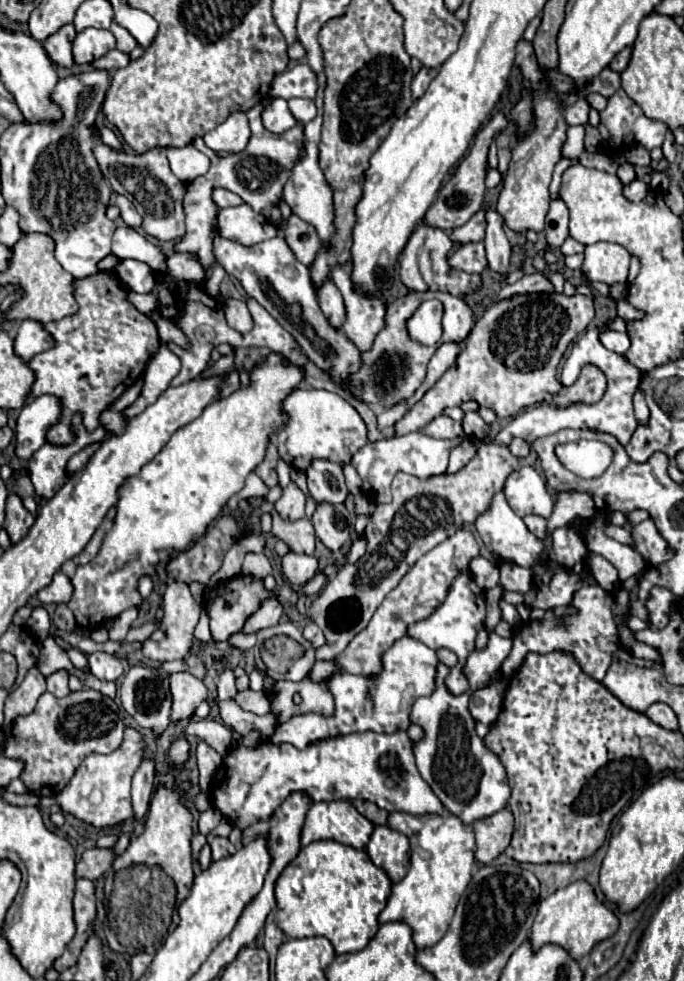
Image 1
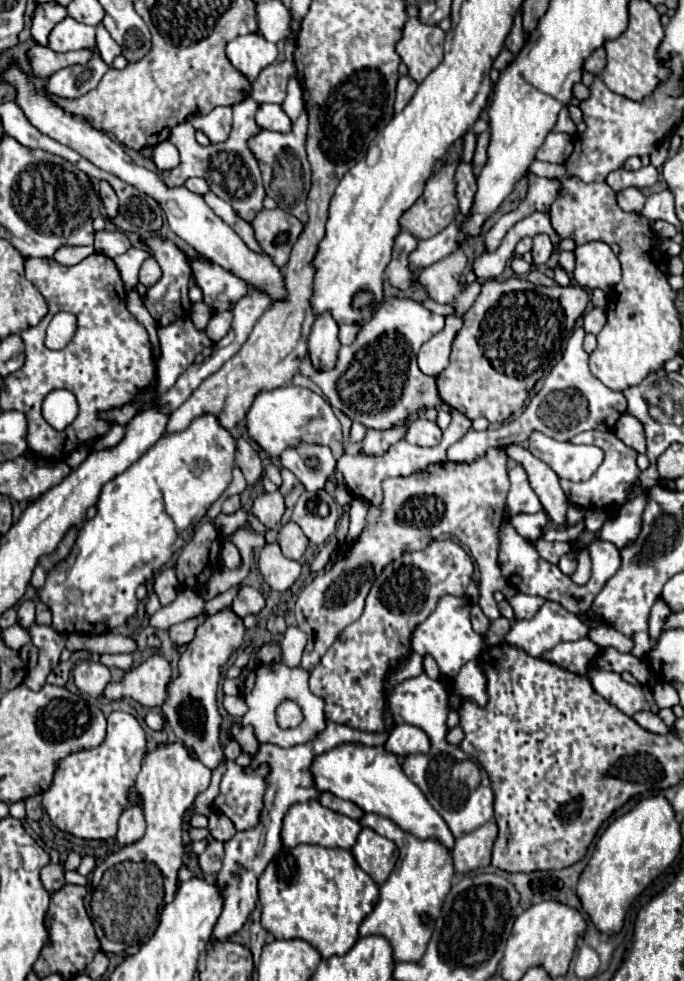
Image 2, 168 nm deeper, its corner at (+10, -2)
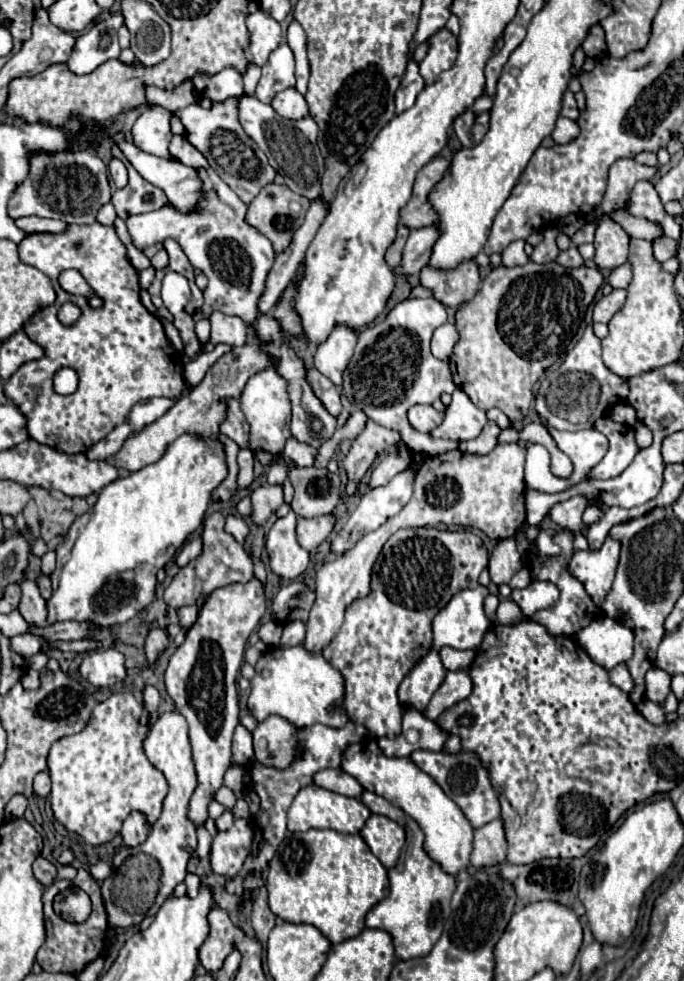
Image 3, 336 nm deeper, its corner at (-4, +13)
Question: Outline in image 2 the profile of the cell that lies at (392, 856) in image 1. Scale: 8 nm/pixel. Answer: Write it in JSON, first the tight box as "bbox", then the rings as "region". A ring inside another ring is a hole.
{"bbox":[351,828,395,884],"region":[[[363,828],[357,836],[355,846],[351,848],[351,854],[355,856],[357,864],[377,882],[383,884],[387,876],[393,870],[393,864],[389,864],[391,856],[395,852],[395,844],[387,840],[385,836],[379,836],[371,828]]]}

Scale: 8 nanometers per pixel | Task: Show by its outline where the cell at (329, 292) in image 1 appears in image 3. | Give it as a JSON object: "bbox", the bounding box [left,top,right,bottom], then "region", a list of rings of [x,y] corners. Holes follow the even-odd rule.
{"bbox":[315,325,357,387],"region":[[[335,325],[327,341],[323,341],[315,351],[315,367],[327,375],[337,387],[341,387],[341,373],[353,357],[357,343],[357,331],[349,325]]]}

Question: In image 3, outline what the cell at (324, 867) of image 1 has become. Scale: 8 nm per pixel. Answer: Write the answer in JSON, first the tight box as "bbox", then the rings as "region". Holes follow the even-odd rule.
{"bbox":[267,829,389,943],"region":[[[309,829],[305,833],[289,833],[279,845],[273,861],[269,863],[267,875],[269,907],[271,911],[289,923],[315,925],[331,943],[357,937],[365,929],[367,911],[377,905],[389,891],[387,869],[371,853],[361,835],[343,835],[339,831]]]}

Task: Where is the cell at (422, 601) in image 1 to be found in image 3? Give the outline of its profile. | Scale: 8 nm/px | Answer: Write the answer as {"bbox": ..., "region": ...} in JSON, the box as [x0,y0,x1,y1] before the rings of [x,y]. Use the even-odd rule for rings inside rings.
{"bbox":[323,527,487,737],"region":[[[431,527],[401,529],[385,543],[379,555],[379,571],[377,563],[373,567],[371,593],[365,599],[357,599],[349,605],[343,627],[323,649],[323,657],[335,669],[339,669],[345,679],[345,695],[341,699],[345,715],[351,721],[365,725],[373,737],[397,737],[401,733],[403,707],[397,699],[397,687],[403,677],[415,667],[415,663],[419,663],[421,657],[425,657],[431,649],[433,617],[449,603],[455,593],[479,585],[477,577],[487,567],[487,557],[487,547],[471,531],[439,531]]]}

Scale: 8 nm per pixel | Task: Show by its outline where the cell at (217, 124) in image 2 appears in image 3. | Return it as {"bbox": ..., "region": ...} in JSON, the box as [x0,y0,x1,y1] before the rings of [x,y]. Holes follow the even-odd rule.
{"bbox":[193,69,243,103],"region":[[[223,69],[221,73],[207,77],[207,75],[197,75],[193,77],[193,85],[197,93],[205,95],[207,99],[219,103],[227,101],[235,95],[243,95],[243,79],[235,69]]]}

